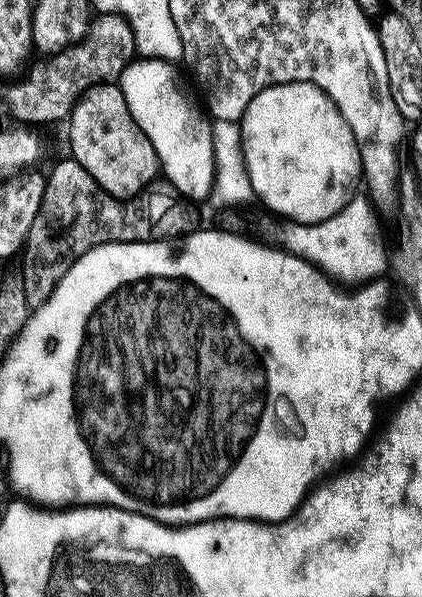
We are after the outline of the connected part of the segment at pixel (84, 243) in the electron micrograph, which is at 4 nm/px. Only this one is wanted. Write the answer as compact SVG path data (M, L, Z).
M64 157L51 172L46 172L45 193L43 194L43 207L39 216L33 221L33 229L29 229L29 237L24 243L21 252L23 259L23 275L21 282L25 289L25 301L28 308L36 309L42 306L53 293L56 285L69 273L69 269L85 253L97 245L106 243L152 243L158 239L178 239L192 230L191 207L192 204L180 195L175 186L166 181L156 181L135 196L134 199L121 200L105 193L89 173L77 160Z

